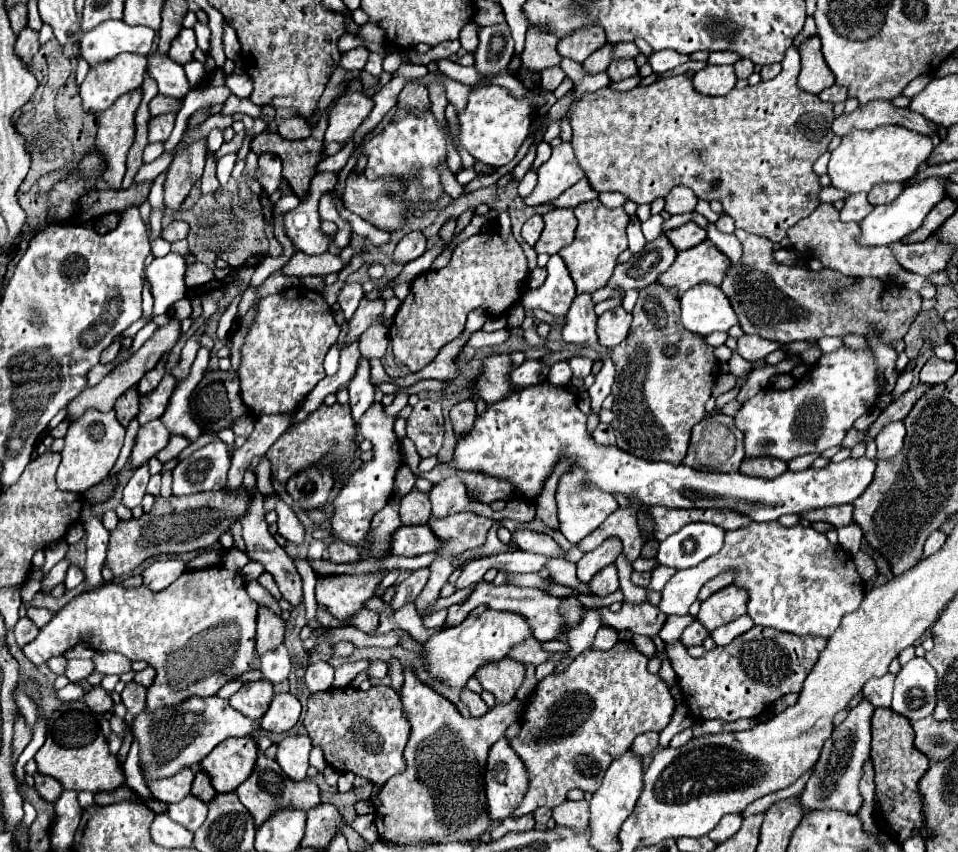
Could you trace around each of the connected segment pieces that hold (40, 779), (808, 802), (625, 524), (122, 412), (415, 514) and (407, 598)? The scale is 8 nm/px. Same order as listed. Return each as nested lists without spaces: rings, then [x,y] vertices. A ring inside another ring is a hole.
[[[35,773],[33,775],[35,779],[35,791],[47,801],[47,803],[55,803],[63,791],[63,787],[59,785],[59,781],[55,781],[53,777],[47,777],[47,775],[41,775],[41,773]]]
[[[863,699],[857,707],[849,711],[849,717],[833,729],[827,745],[819,761],[815,763],[813,775],[809,777],[803,793],[801,793],[801,807],[803,811],[815,809],[837,809],[855,815],[861,809],[861,793],[859,793],[859,779],[863,775],[863,765],[869,757],[869,743],[871,743],[871,715],[873,709]]]
[[[633,495],[629,497],[629,501],[629,507],[619,507],[615,513],[611,513],[611,517],[607,517],[607,521],[603,521],[603,525],[599,525],[599,529],[587,535],[581,543],[577,543],[577,547],[583,551],[591,551],[591,547],[599,547],[599,539],[603,541],[603,535],[615,535],[623,543],[625,557],[629,559],[629,563],[633,563],[635,557],[641,555],[641,547],[645,543],[637,527],[637,513],[643,503]]]
[[[131,389],[127,393],[123,393],[123,397],[119,397],[119,403],[115,403],[115,413],[117,413],[117,421],[127,427],[131,419],[135,419],[139,411],[139,393],[137,389]]]
[[[417,487],[401,499],[401,523],[403,525],[425,525],[431,517],[429,493],[419,491]]]
[[[419,569],[419,571],[413,571],[403,583],[399,583],[397,591],[391,599],[391,609],[399,611],[403,605],[413,603],[415,597],[423,591],[423,587],[427,583],[427,577],[429,577],[429,569]]]

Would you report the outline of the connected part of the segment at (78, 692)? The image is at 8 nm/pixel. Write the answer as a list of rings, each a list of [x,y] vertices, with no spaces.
[[[69,683],[67,687],[57,691],[57,699],[61,699],[61,701],[75,701],[81,697],[83,697],[83,689],[79,683]]]

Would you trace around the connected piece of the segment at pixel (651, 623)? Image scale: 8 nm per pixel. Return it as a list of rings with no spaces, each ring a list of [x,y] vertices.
[[[649,601],[643,603],[623,603],[621,611],[613,613],[609,611],[609,607],[601,607],[597,609],[601,615],[601,625],[607,625],[615,631],[631,631],[631,633],[639,633],[639,635],[647,635],[653,637],[659,633],[659,629],[665,623],[665,615],[659,611],[659,607],[651,605]]]

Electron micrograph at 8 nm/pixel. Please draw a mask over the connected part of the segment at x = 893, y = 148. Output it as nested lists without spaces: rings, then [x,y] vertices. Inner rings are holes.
[[[885,125],[871,131],[851,131],[841,139],[841,145],[831,153],[827,175],[831,185],[845,191],[847,195],[869,191],[879,183],[905,183],[909,181],[921,163],[931,155],[933,145],[929,137],[923,137],[911,129],[903,129],[899,125]]]

